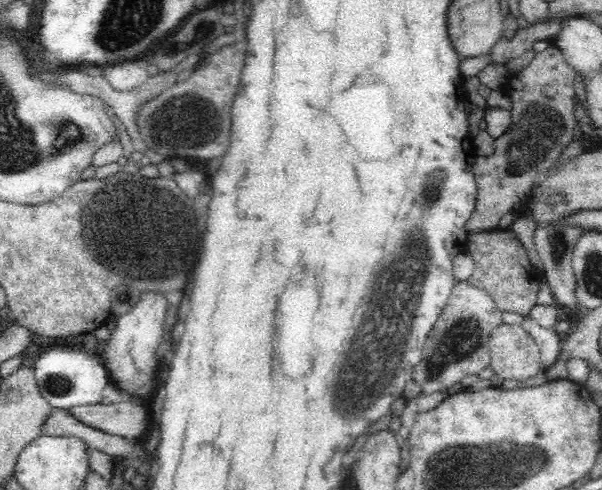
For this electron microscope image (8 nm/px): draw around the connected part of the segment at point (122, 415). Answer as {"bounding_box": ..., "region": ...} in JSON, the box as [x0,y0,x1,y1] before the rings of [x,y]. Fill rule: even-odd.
{"bounding_box":[68,401,151,441],"region":[[[130,401],[98,402],[68,408],[82,424],[116,436],[142,441],[148,433],[151,416],[141,404]]]}

